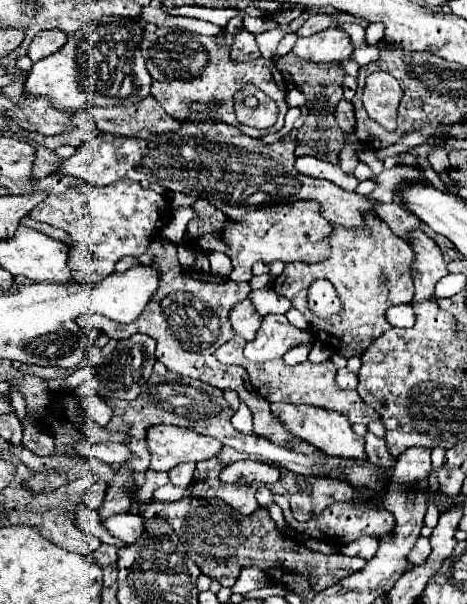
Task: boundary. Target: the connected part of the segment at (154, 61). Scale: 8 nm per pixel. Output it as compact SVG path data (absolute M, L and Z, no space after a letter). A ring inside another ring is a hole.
M233 17L225 27L225 39L222 43L217 43L213 37L203 37L199 33L193 31L185 31L185 29L175 29L175 27L157 27L157 31L147 33L143 39L143 55L147 59L147 67L149 73L153 73L153 87L151 87L151 95L157 99L157 103L177 121L211 121L211 119L219 119L227 125L233 125L237 129L241 129L245 135L249 137L263 137L269 133L277 133L283 127L283 119L287 113L287 103L285 103L285 79L281 75L281 71L277 69L273 59L265 59L259 57L255 61L247 61L247 63L237 63L231 59L231 45L237 31L243 29L243 19L241 17ZM245 85L255 85L259 87L263 93L267 93L279 109L277 115L277 123L273 127L267 129L255 129L255 127L247 127L243 123L237 121L235 117L235 109L233 109L233 97L237 91L241 91ZM193 105L209 105L209 109L205 111L195 111Z

